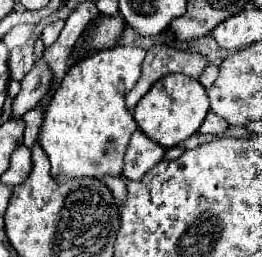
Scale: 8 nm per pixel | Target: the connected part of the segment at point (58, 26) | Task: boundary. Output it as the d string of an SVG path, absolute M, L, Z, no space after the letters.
M59 19L59 21L55 21L55 23L49 23L49 25L43 29L43 41L45 41L45 47L49 47L51 43L57 41L57 37L59 37L63 25L65 25L65 21Z

